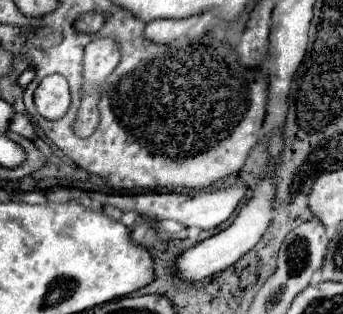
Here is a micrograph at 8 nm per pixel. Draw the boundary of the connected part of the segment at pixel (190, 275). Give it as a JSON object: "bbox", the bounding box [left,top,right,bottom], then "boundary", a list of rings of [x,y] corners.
{"bbox":[174,172,274,282],"boundary":[[[266,172],[266,176],[258,182],[252,200],[246,206],[242,206],[242,210],[236,216],[236,220],[226,230],[222,230],[220,234],[216,234],[212,238],[206,238],[204,242],[188,248],[174,264],[176,274],[182,280],[190,280],[190,282],[192,280],[202,280],[206,276],[212,276],[212,274],[228,268],[238,258],[242,258],[250,248],[254,248],[258,244],[260,236],[266,232],[266,228],[270,224],[270,218],[272,218],[272,196],[274,196],[274,180],[270,178],[270,172]]]}

